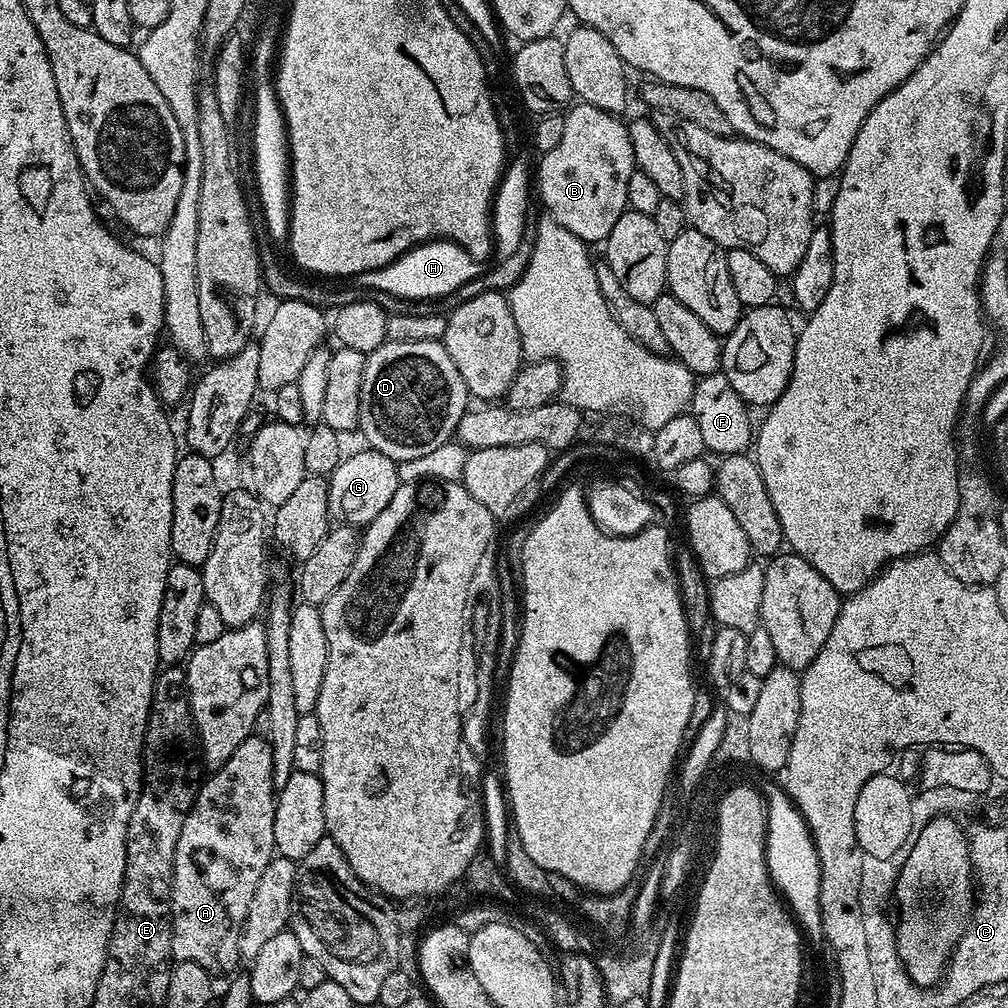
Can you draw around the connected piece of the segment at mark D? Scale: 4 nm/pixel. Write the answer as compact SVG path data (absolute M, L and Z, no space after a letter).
M387 339L378 350L367 353L362 370L362 398L360 399L360 426L373 452L386 454L391 460L413 460L438 450L438 446L453 439L458 422L469 411L470 393L458 366L450 362L450 354L438 340L430 342L394 342Z

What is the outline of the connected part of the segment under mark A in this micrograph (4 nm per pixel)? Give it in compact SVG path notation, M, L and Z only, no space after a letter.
M250 735L230 754L225 764L211 773L212 777L205 779L200 785L200 792L196 795L194 806L188 812L186 822L182 826L182 834L176 843L176 857L174 858L174 874L172 875L172 955L179 962L194 962L202 966L202 970L213 974L237 971L236 964L241 963L240 958L240 933L244 930L246 914L250 910L250 901L254 899L254 890L258 890L258 878L262 878L262 870L272 860L276 852L274 842L274 814L276 813L277 793L272 787L272 775L274 774L274 758L272 757L272 745L263 736Z

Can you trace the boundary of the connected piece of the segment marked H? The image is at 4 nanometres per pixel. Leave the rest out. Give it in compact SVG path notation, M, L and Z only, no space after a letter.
M428 241L404 252L384 268L361 272L354 278L354 284L361 290L372 288L406 300L440 300L468 282L466 272L460 272L460 266L464 266L460 251L462 248L452 241Z

